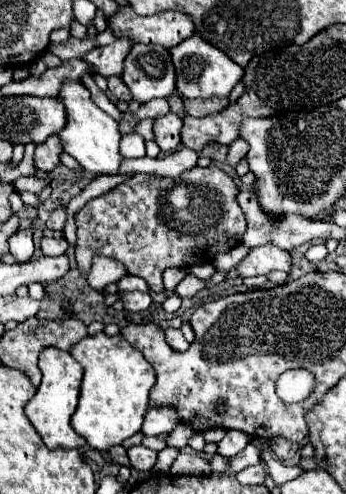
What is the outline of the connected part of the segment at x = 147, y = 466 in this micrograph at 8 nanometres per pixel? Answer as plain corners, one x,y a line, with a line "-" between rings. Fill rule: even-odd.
139,444
139,446
131,446
131,448
127,450
127,454
129,454
129,460
131,460
133,468
145,472
145,470
151,470
151,468
155,466
159,452
151,450
151,448
143,446
143,444

